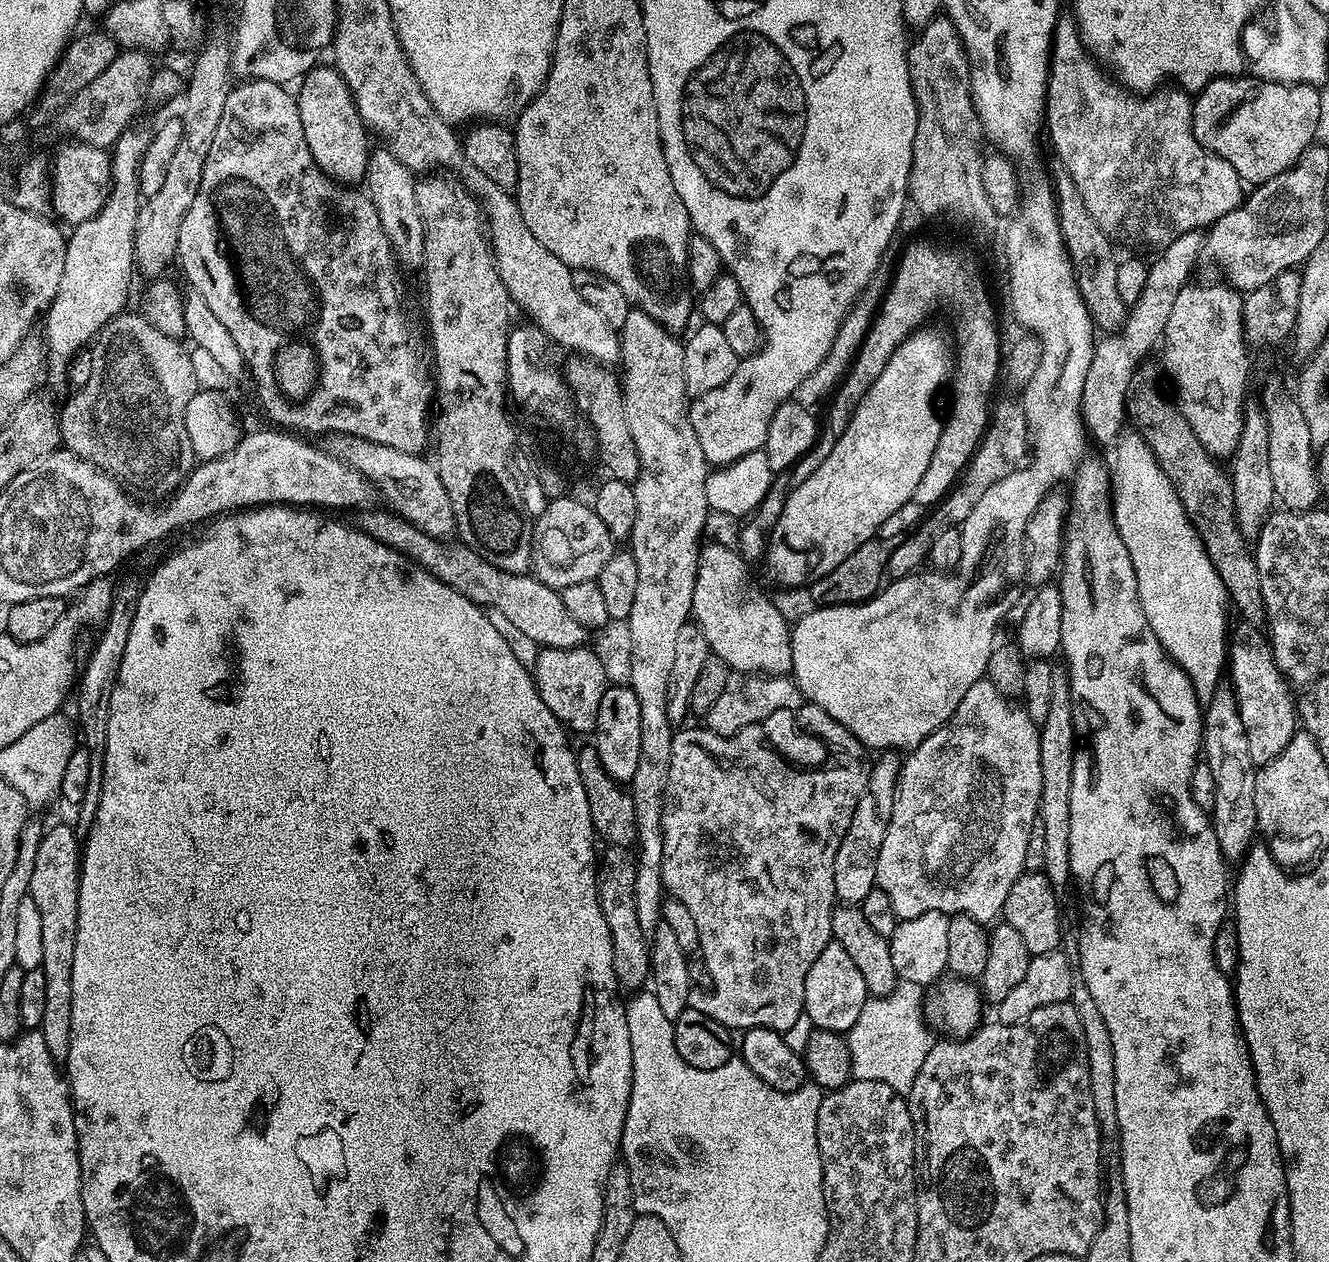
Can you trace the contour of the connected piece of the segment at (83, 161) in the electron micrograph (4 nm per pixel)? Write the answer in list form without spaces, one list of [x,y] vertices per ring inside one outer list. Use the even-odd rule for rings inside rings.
[[[79,142],[64,143],[68,144],[62,145],[56,152],[56,164],[54,160],[52,208],[65,225],[75,226],[102,210],[112,187],[112,161],[105,149]]]

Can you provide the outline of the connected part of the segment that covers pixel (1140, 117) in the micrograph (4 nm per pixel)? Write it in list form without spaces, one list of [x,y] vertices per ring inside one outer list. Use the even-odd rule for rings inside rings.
[[[1061,15],[1056,21],[1056,29],[1052,35],[1052,64],[1048,67],[1048,99],[1046,101],[1046,132],[1052,135],[1052,148],[1056,151],[1059,163],[1074,178],[1074,186],[1078,186],[1078,194],[1082,194],[1082,202],[1086,202],[1086,210],[1090,210],[1090,218],[1098,222],[1098,226],[1113,242],[1120,240],[1124,244],[1148,243],[1153,250],[1165,248],[1174,238],[1187,232],[1199,232],[1207,229],[1212,221],[1222,218],[1226,212],[1240,207],[1246,196],[1246,188],[1240,175],[1218,154],[1206,150],[1194,138],[1192,129],[1193,97],[1179,86],[1164,86],[1151,94],[1140,94],[1125,90],[1101,65],[1095,56],[1084,47],[1080,38],[1080,29],[1071,15]]]

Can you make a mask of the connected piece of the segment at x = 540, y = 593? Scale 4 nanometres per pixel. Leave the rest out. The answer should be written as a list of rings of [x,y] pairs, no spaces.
[[[375,508],[359,513],[361,516],[358,527],[370,538],[398,550],[398,554],[405,556],[409,562],[417,564],[420,568],[425,568],[434,578],[446,582],[446,586],[450,586],[454,590],[458,590],[458,594],[470,598],[470,602],[480,605],[485,610],[489,608],[499,610],[505,618],[510,618],[510,622],[516,624],[518,630],[522,630],[522,634],[528,635],[538,646],[543,648],[579,648],[585,643],[586,629],[571,616],[570,610],[566,610],[557,589],[546,586],[532,574],[510,574],[506,570],[498,570],[498,566],[490,566],[490,562],[486,562],[486,558],[482,558],[473,548],[467,548],[464,543],[456,542],[456,545],[451,548],[448,542],[435,540],[430,534],[418,530],[418,526],[404,520],[396,512],[391,510],[383,510],[384,512],[382,512]]]

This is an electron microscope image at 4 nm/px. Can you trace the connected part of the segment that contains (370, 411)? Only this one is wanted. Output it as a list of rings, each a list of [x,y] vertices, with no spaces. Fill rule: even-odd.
[[[245,79],[243,82],[237,83],[231,89],[226,98],[226,110],[222,110],[222,122],[218,122],[218,126],[212,135],[210,142],[210,150],[204,159],[202,166],[202,178],[198,190],[192,199],[192,205],[186,210],[186,214],[180,223],[178,230],[178,242],[176,243],[176,256],[178,264],[180,260],[180,268],[184,271],[184,276],[189,280],[191,291],[198,293],[206,302],[206,306],[210,306],[210,310],[214,314],[214,318],[218,318],[218,322],[222,322],[222,326],[226,326],[226,330],[230,330],[230,338],[234,338],[234,343],[241,351],[244,359],[244,366],[247,375],[252,375],[252,384],[256,387],[256,396],[260,399],[260,408],[264,411],[264,416],[269,420],[269,425],[279,426],[284,430],[291,430],[296,434],[306,434],[304,432],[328,432],[327,434],[343,434],[346,436],[357,436],[363,440],[370,442],[378,442],[382,446],[392,446],[394,450],[402,450],[403,452],[423,453],[423,448],[427,446],[428,440],[430,444],[430,409],[434,404],[434,380],[426,369],[420,365],[420,360],[416,357],[416,352],[412,349],[412,332],[408,329],[408,320],[404,317],[404,312],[400,309],[400,276],[396,273],[398,269],[398,261],[396,253],[392,251],[392,243],[388,241],[388,236],[382,230],[382,226],[376,217],[376,207],[372,205],[372,201],[367,198],[361,198],[352,208],[352,221],[344,220],[340,224],[340,216],[336,213],[336,196],[332,193],[333,185],[330,183],[329,177],[320,171],[320,167],[314,162],[314,158],[310,154],[310,148],[306,144],[306,134],[302,134],[302,118],[298,118],[298,106],[296,105],[295,95],[282,84],[276,84],[274,81]]]

